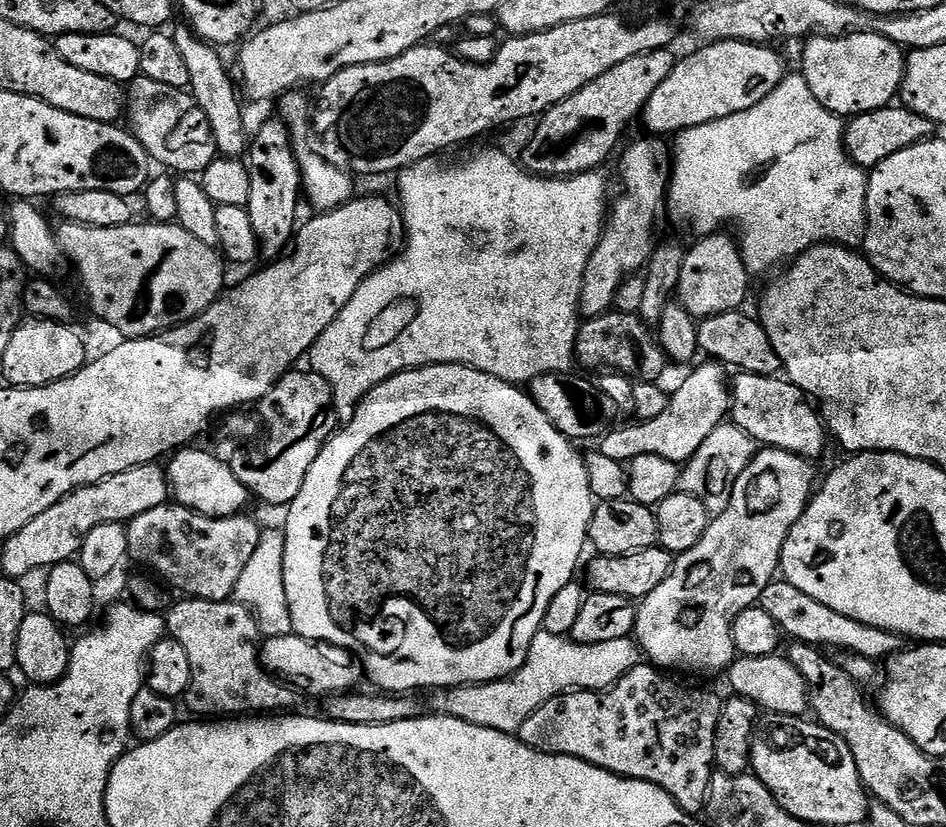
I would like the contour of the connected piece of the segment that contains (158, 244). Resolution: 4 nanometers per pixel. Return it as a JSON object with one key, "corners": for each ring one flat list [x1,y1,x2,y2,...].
{"corners":[[64,222,59,225,58,239,67,259,76,267,76,276,88,291,92,308,124,338,154,336,186,324,200,316,225,291,224,264,226,260,217,249,198,242,190,230,176,222,147,222,123,224,117,228,87,228]]}

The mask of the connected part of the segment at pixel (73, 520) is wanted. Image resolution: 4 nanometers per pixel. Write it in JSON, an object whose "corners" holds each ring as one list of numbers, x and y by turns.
{"corners":[[159,463,143,464,122,474,114,474,97,484,78,488,62,498,59,504,50,506,50,510,38,514,38,518,22,529,19,536,11,536,3,541,3,575,21,578,35,568,51,570,61,562,71,561,84,545,84,536,90,534,94,526,130,521,139,512,154,510,156,504,165,503,169,492,170,484,165,469]]}

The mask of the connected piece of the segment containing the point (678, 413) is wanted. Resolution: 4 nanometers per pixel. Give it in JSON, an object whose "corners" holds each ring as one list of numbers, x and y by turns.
{"corners":[[706,360,706,363,694,369,679,386,676,392,669,395,668,404,662,414,657,418,648,421,632,422,630,426,622,428,615,427,606,432,598,444,598,450,606,456,623,464,629,464,636,457,645,454,655,454,659,457,666,458,667,461,674,461,679,464,691,461,707,445,708,438,714,430,722,424,731,411,731,389,728,377,726,378,725,367,718,361]]}

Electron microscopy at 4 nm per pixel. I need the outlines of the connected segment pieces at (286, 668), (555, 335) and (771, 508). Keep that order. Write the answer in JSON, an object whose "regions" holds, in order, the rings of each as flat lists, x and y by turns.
{"regions":[[[295,634,265,639,260,647,260,660,281,681,298,686,301,693,309,692,321,698,359,689,360,679,363,681,366,676,360,657,355,652,347,652,344,648,336,648,319,640,307,640]],[[488,148,477,154,465,164,435,164,435,159,419,160,410,164,399,173,399,207,404,213,406,243,400,257,389,259,387,263,367,276,354,290,354,298,338,314,330,326,316,339,316,345,310,353,311,371,330,382,336,399,336,415,350,418,367,396,371,388,377,386,399,372,410,368,427,368,429,364,464,364,468,368,477,368,494,378,502,378,507,384,527,385,534,378,551,372,567,372,573,367,576,354,576,333,582,323,580,295,584,289,584,275,590,254,598,246,606,223,606,205,609,203,608,188,600,177,599,171,583,172,577,176,534,176,519,163,516,164,504,152]],[[764,448,738,476,725,509,709,521,706,534,693,549,679,553,666,582,639,601,634,639,641,653,655,667,661,670,677,668,680,672,722,672,732,665,738,654,733,640,734,621,743,610,759,603,762,591,775,579,782,546,811,499,814,468,811,461,801,456]]]}

